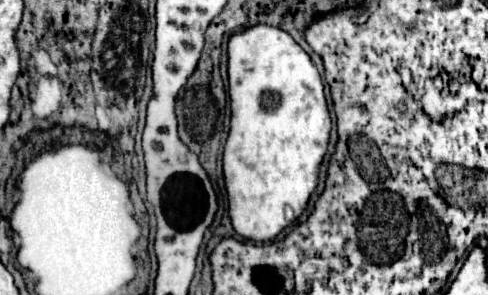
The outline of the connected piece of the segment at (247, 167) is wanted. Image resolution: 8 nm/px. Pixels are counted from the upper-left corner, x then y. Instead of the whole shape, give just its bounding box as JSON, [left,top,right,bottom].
[222,24,330,242]

